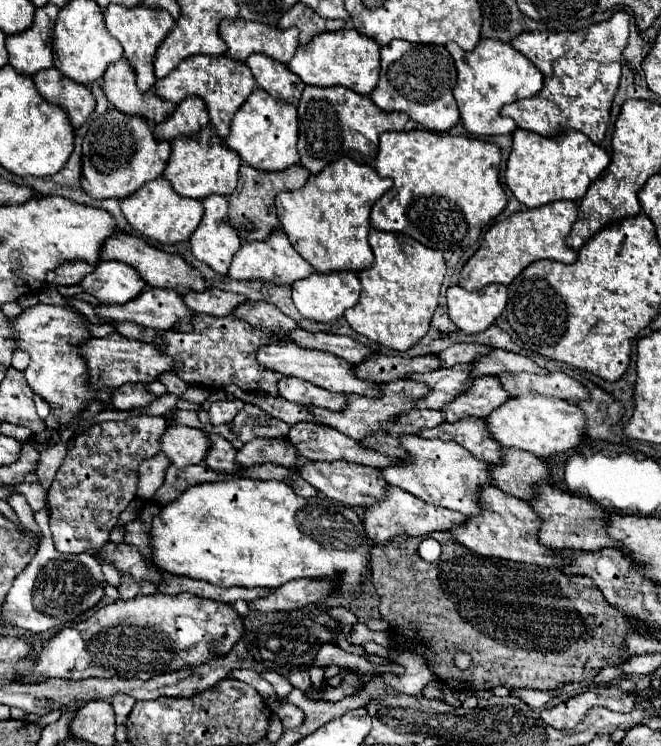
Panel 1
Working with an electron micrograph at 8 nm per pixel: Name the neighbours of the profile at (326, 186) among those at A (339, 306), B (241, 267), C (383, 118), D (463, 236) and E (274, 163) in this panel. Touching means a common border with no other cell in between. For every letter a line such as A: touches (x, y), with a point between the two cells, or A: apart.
A: touches (335, 270)
B: touches (296, 249)
C: touches (341, 157)
D: touches (382, 194)
E: apart

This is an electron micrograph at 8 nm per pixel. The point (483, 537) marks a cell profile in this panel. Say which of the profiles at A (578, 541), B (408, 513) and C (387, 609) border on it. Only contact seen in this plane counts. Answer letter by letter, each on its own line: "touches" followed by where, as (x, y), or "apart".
A: touches (540, 528)
B: touches (460, 525)
C: touches (500, 557)

